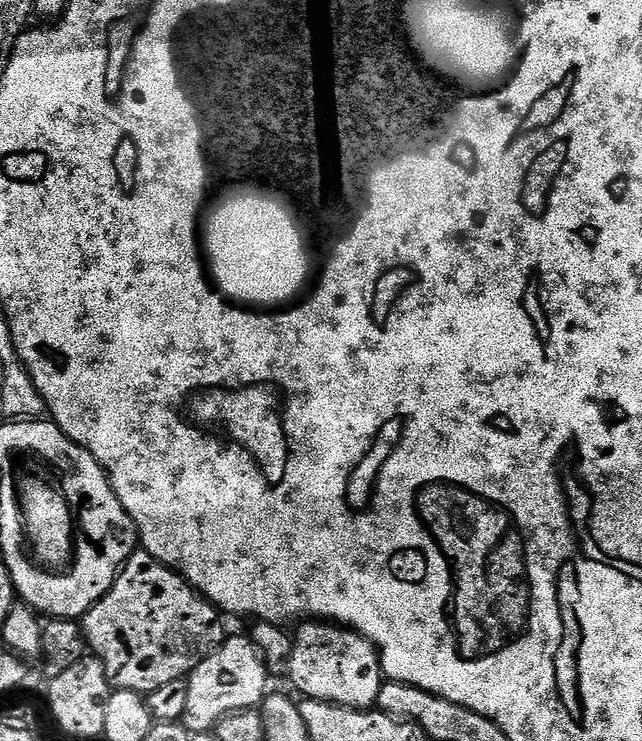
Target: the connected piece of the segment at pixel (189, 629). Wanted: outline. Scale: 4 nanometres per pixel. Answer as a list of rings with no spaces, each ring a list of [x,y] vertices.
[[[137,550],[125,562],[112,588],[82,617],[84,639],[91,655],[102,662],[109,681],[117,689],[147,694],[165,682],[191,676],[202,661],[226,639],[221,613],[215,604],[204,599],[173,568],[167,568],[148,552]]]

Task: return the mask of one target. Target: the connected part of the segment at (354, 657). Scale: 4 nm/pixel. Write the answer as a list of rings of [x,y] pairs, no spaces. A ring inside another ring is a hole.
[[[304,622],[297,628],[300,629],[294,632],[286,676],[301,692],[299,695],[327,704],[341,704],[343,708],[371,709],[386,682],[376,646],[361,632],[353,632],[332,622]]]

